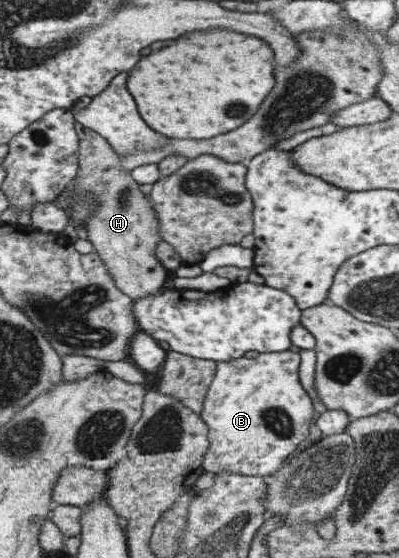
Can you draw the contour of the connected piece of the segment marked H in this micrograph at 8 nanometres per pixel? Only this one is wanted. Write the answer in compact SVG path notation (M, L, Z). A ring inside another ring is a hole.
M78 121L74 122L74 128L78 139L78 167L71 181L71 183L74 183L74 186L72 186L74 196L70 198L70 202L82 199L82 195L86 191L90 191L92 201L96 205L94 212L90 216L86 216L88 217L86 224L84 224L86 240L93 246L93 251L104 263L106 271L110 273L114 285L120 289L120 292L128 296L131 301L153 296L163 288L163 284L166 282L166 270L154 256L156 243L163 241L158 236L158 220L154 218L153 203L147 196L146 187L134 182L130 174L120 168L119 155L96 131L86 128Z

